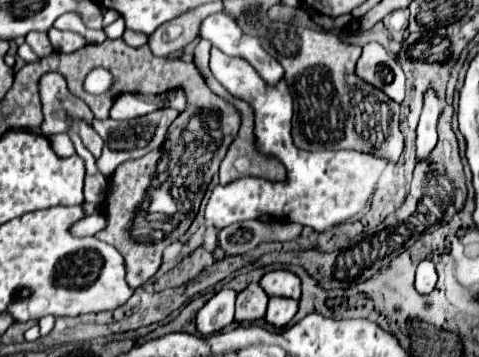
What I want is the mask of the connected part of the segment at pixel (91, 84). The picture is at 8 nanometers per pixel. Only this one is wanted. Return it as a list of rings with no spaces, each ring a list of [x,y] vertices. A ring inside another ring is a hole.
[[[93,69],[85,79],[85,89],[89,93],[103,93],[111,87],[111,73],[105,69]]]

